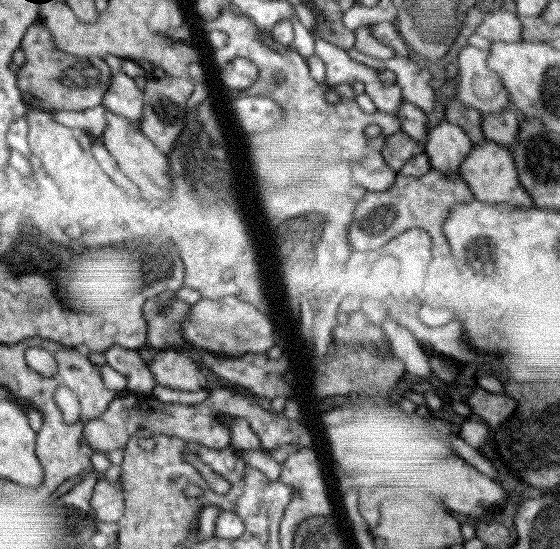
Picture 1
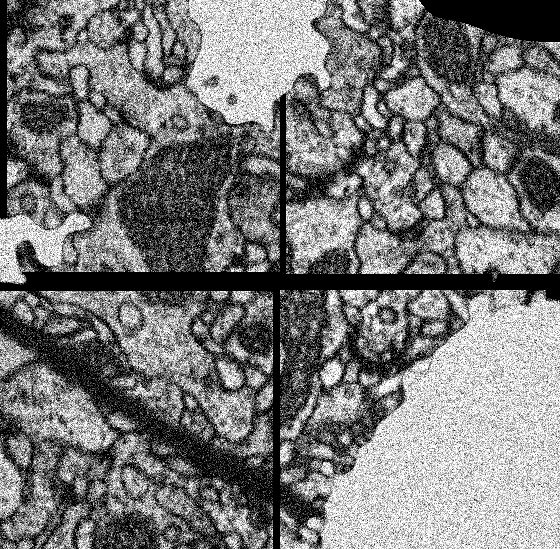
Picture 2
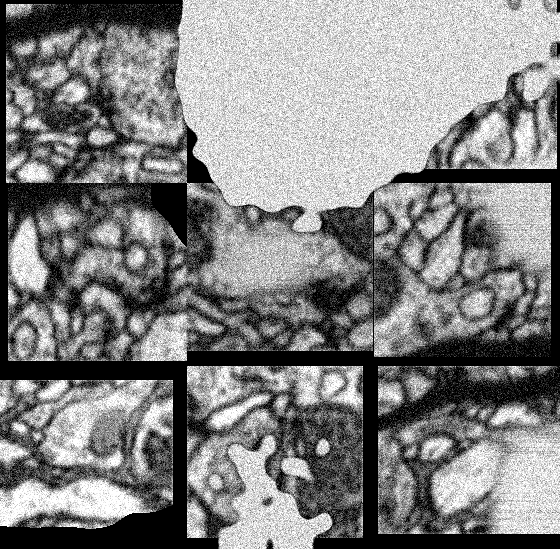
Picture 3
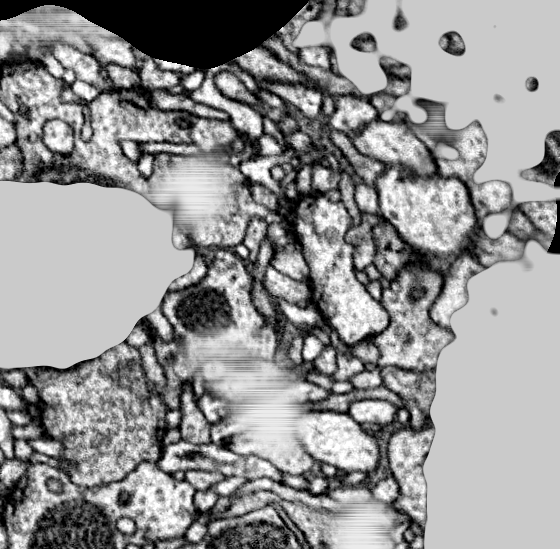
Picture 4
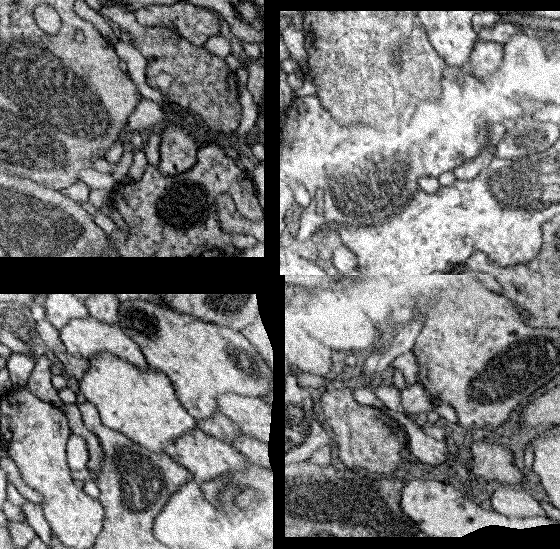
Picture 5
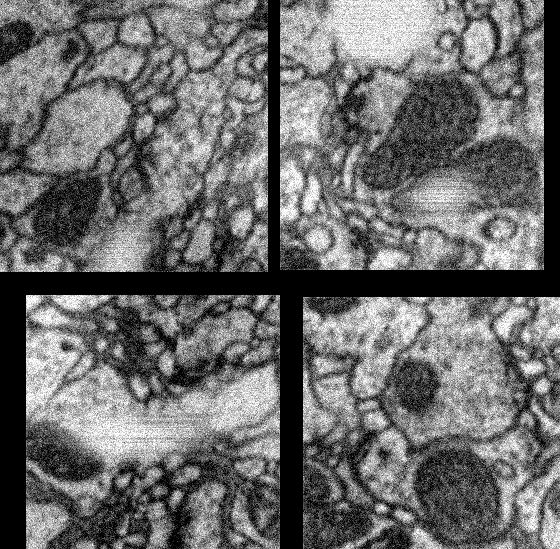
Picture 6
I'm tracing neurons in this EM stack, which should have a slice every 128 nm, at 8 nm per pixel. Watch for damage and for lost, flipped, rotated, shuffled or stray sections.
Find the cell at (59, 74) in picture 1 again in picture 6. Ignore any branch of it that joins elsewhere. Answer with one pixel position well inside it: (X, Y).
(536, 46)

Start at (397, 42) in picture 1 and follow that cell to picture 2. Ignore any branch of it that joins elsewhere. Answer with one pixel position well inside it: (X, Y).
(350, 61)

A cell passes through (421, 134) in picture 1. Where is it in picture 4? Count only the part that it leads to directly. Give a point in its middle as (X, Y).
(309, 101)

